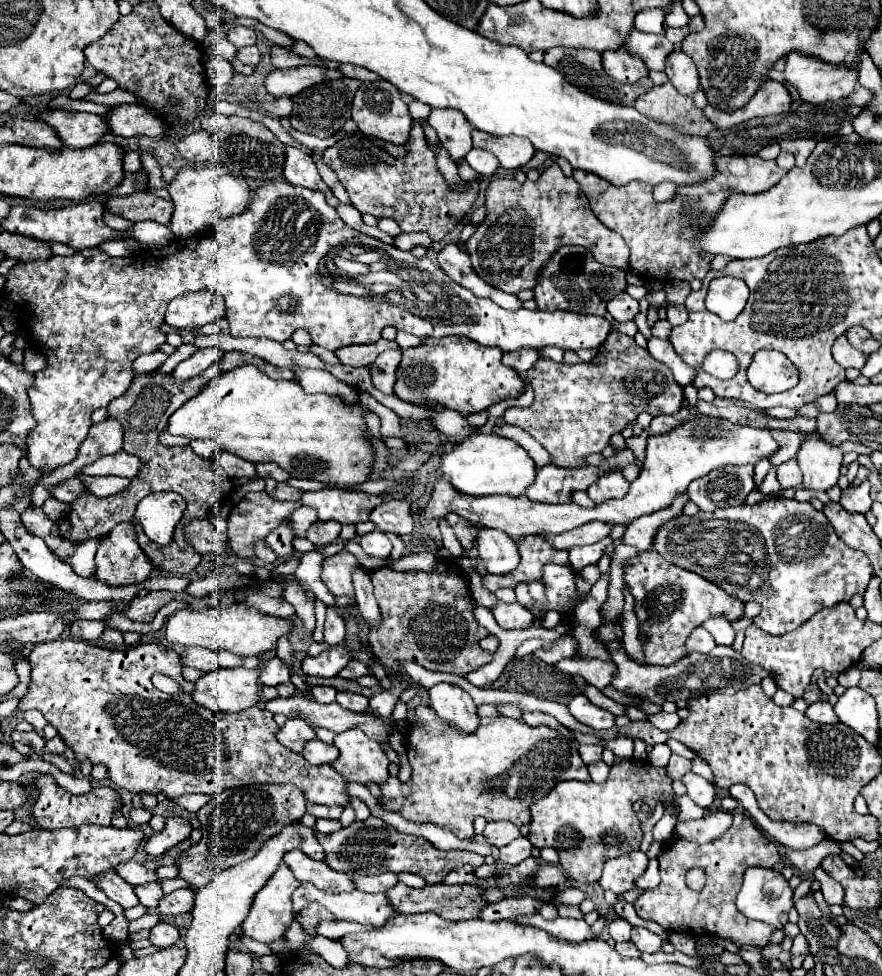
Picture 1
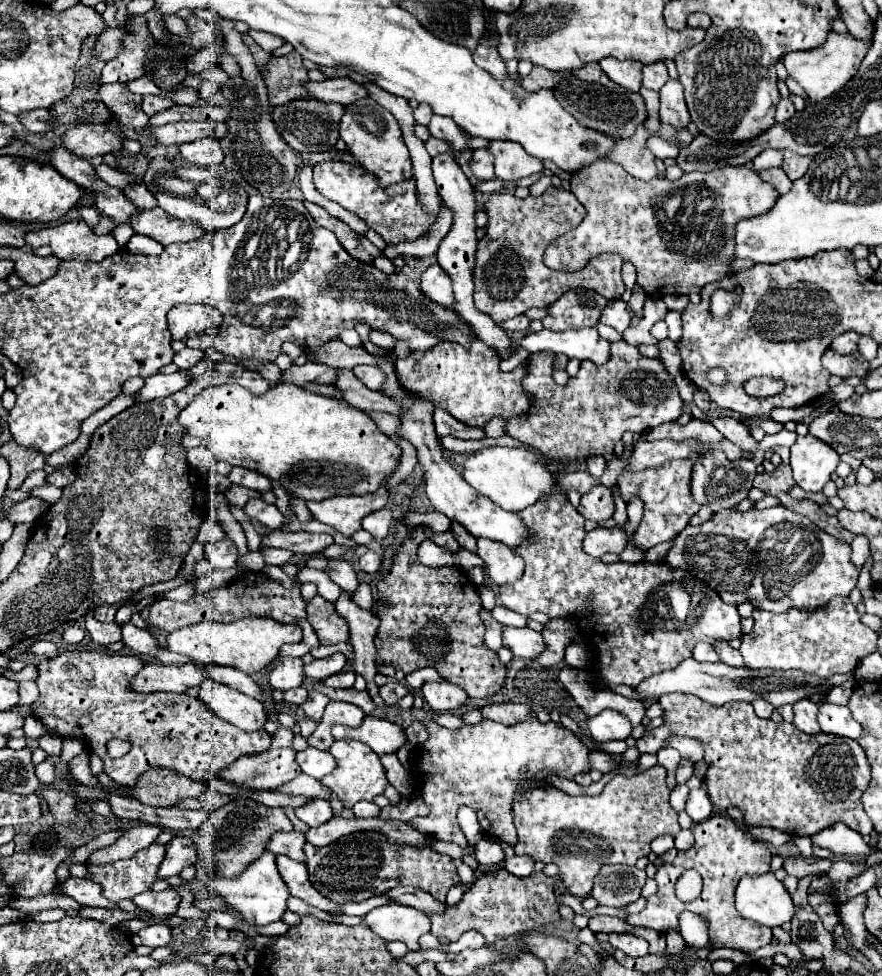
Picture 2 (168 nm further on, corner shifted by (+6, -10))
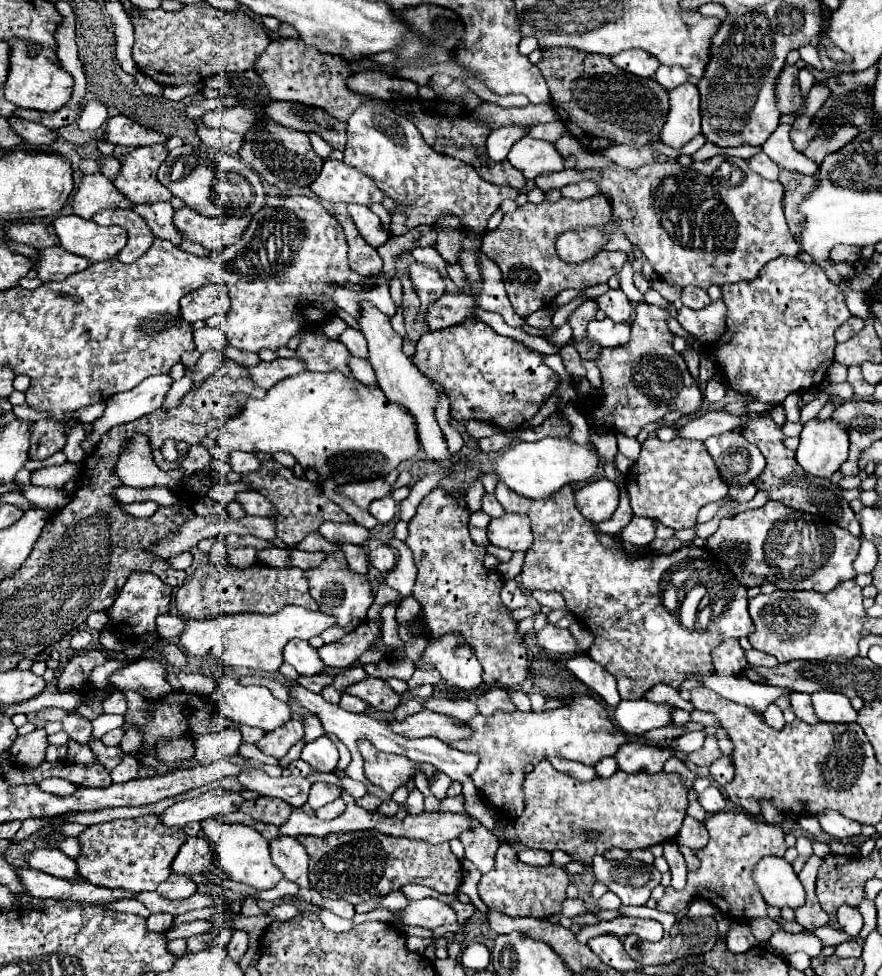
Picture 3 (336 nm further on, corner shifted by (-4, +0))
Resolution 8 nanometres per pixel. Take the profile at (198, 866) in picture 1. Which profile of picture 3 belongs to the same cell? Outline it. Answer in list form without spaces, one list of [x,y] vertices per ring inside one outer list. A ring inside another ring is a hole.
[[[257,797],[257,799],[245,801],[239,811],[249,813],[253,819],[263,821],[263,823],[283,825],[289,819],[293,807],[281,799],[275,799],[275,797]]]

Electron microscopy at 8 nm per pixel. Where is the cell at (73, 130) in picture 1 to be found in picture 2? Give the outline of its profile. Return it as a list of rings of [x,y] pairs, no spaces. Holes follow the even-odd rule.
[[[83,123],[69,127],[63,137],[63,145],[75,153],[77,157],[95,157],[95,155],[107,155],[121,149],[121,135],[107,129],[107,125],[93,125]]]

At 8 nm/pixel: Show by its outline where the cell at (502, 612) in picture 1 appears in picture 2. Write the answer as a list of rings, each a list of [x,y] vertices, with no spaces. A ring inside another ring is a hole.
[[[503,627],[503,647],[507,647],[515,657],[535,659],[543,649],[543,637],[529,627]]]

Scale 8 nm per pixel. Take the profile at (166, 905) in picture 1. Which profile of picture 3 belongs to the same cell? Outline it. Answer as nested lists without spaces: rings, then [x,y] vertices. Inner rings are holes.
[[[171,873],[167,881],[163,881],[157,887],[157,893],[163,895],[165,899],[187,899],[195,891],[197,891],[197,885],[193,883],[193,879],[189,875],[177,875],[177,873]]]

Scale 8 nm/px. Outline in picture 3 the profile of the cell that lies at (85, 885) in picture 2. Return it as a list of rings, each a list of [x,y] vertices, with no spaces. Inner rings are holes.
[[[35,849],[29,855],[25,855],[25,861],[31,869],[55,877],[63,877],[63,879],[79,877],[79,873],[75,873],[75,861],[69,859],[65,853],[61,853],[59,849]]]

